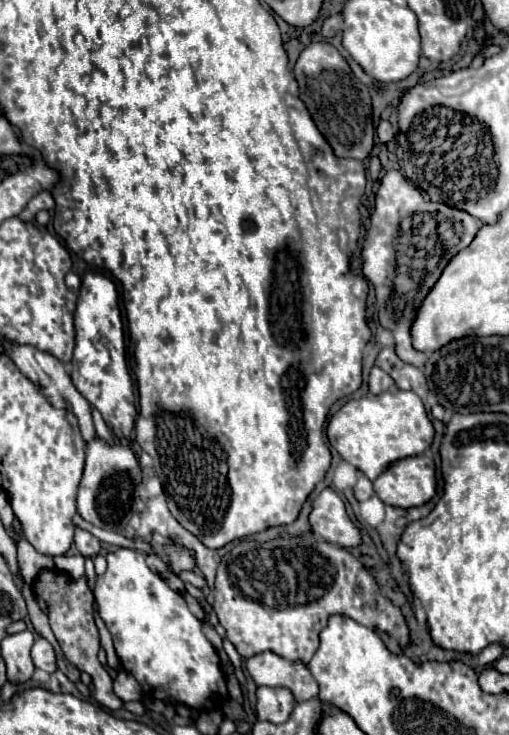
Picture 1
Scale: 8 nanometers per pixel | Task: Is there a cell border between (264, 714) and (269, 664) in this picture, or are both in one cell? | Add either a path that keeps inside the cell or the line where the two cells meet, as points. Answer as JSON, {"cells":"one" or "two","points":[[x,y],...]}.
{"cells":"two","points":[[258,686],[290,689],[294,693],[294,698],[296,702]]}

